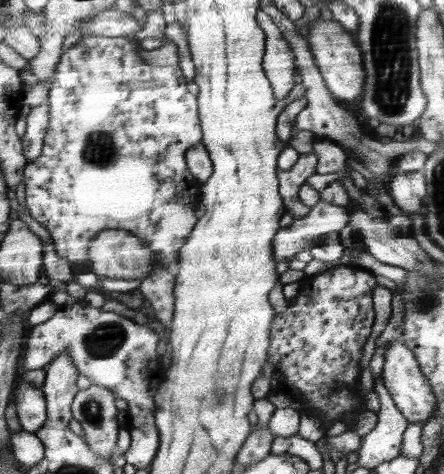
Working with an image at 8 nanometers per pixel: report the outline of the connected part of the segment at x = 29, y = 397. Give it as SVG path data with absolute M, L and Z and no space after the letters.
M26 381L19 383L17 406L24 430L37 432L46 423L45 396L43 389L39 389Z

